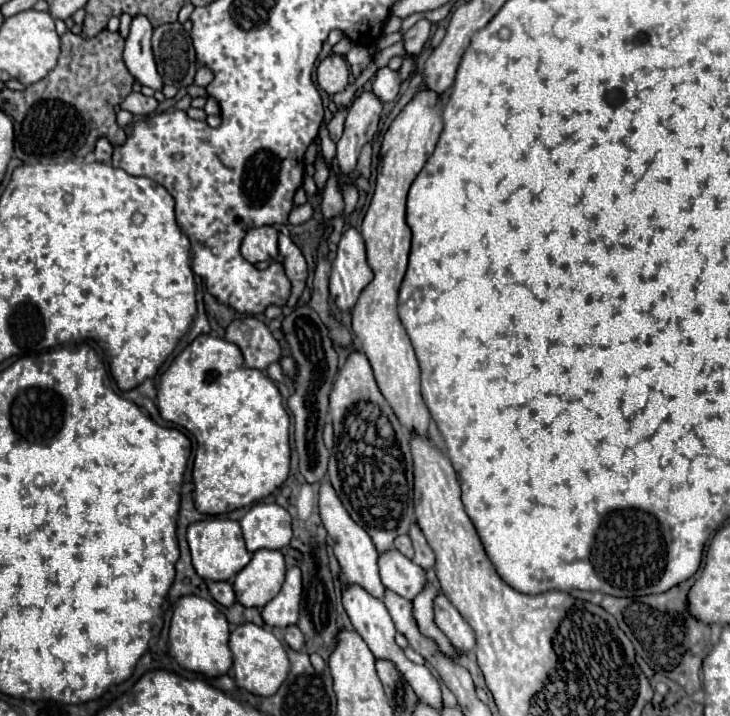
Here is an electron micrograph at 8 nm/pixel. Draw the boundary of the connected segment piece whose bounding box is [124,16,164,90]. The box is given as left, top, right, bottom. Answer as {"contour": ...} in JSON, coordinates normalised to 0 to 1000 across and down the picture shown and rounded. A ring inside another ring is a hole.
{"contour":[[[186,22],[178,36],[178,47],[173,53],[170,67],[170,89],[178,103],[195,117],[211,126],[222,126],[222,109],[214,98],[214,84],[205,64],[208,36],[200,22]]]}

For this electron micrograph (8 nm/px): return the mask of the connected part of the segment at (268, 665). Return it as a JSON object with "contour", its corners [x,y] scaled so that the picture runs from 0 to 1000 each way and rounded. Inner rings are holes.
{"contour":[[[329,872],[315,885],[315,908],[321,919],[321,950],[329,961],[351,969],[370,972],[381,964],[381,958],[392,950],[397,939],[397,925],[386,897],[367,880],[351,872]]]}

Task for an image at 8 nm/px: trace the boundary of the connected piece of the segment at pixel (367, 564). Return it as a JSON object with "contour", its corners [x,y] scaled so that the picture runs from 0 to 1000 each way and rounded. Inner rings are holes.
{"contour":[[[449,670],[438,673],[438,701],[436,701],[436,707],[438,707],[441,732],[449,740],[449,749],[458,751],[458,777],[463,779],[463,785],[468,791],[468,802],[471,802],[474,813],[493,816],[504,830],[510,830],[515,835],[523,835],[526,816],[521,813],[521,802],[518,802],[518,771],[515,771],[515,763],[512,763],[510,751],[479,723],[479,718],[468,707],[466,696],[460,693],[460,687],[452,679]]]}

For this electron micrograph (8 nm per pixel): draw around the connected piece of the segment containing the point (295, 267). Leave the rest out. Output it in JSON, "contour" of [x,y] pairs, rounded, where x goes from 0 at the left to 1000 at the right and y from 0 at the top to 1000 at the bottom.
{"contour":[[[382,325],[381,346],[382,353],[389,358],[392,385],[400,394],[400,419],[408,419],[408,413],[419,399],[419,363],[408,349],[408,344],[392,327]]]}

